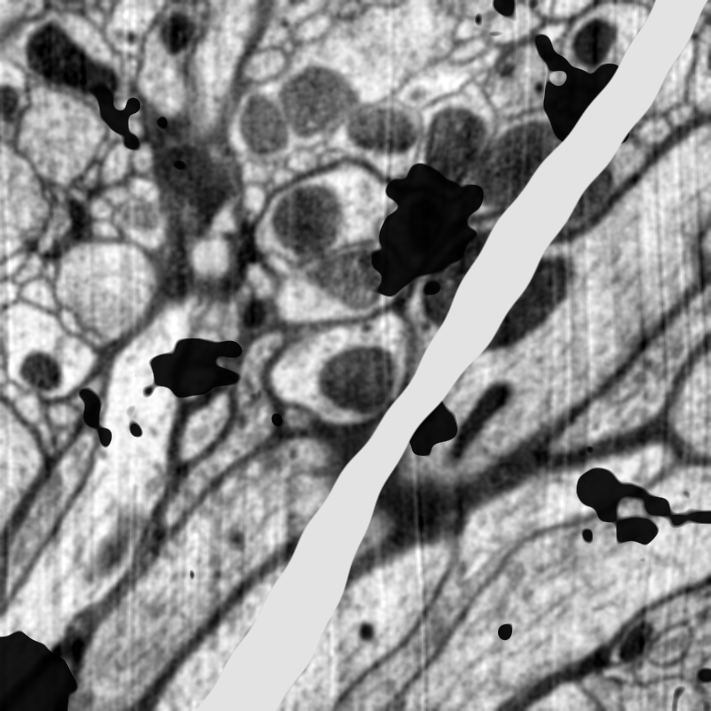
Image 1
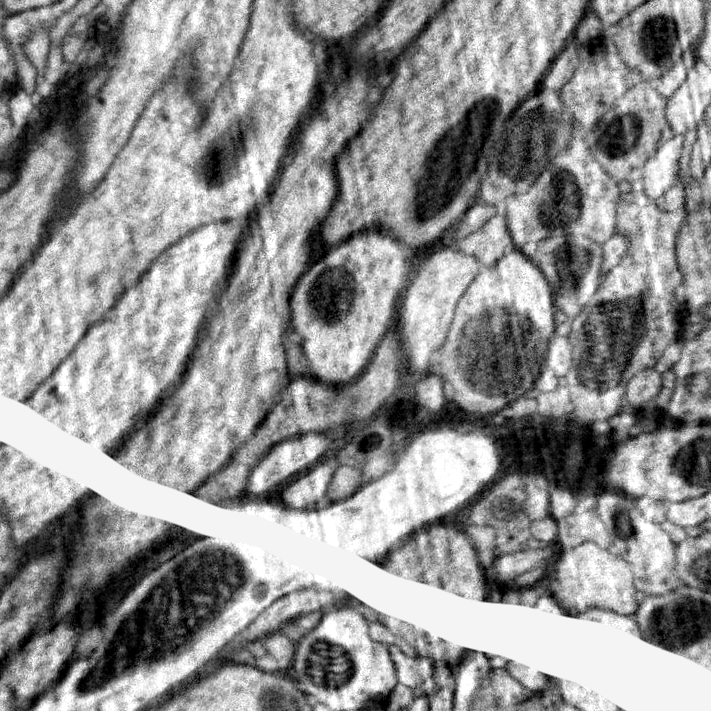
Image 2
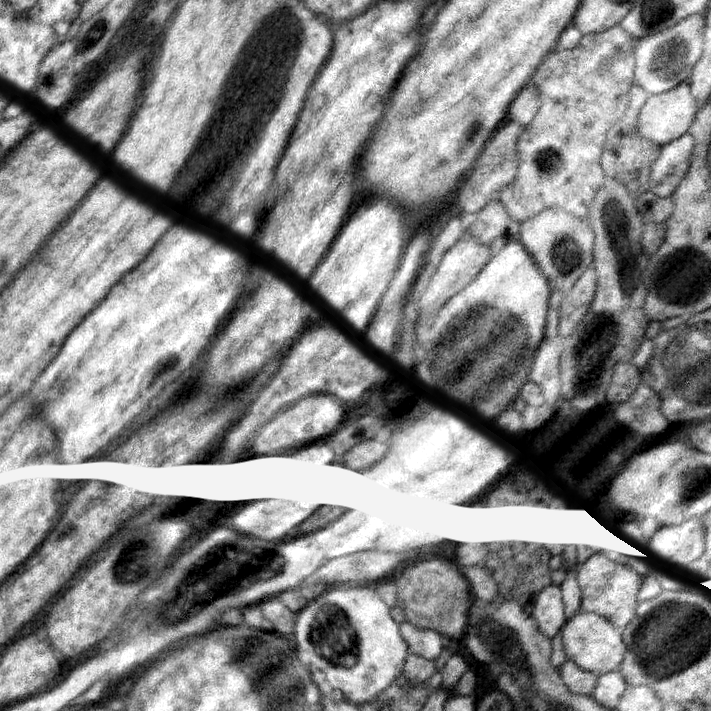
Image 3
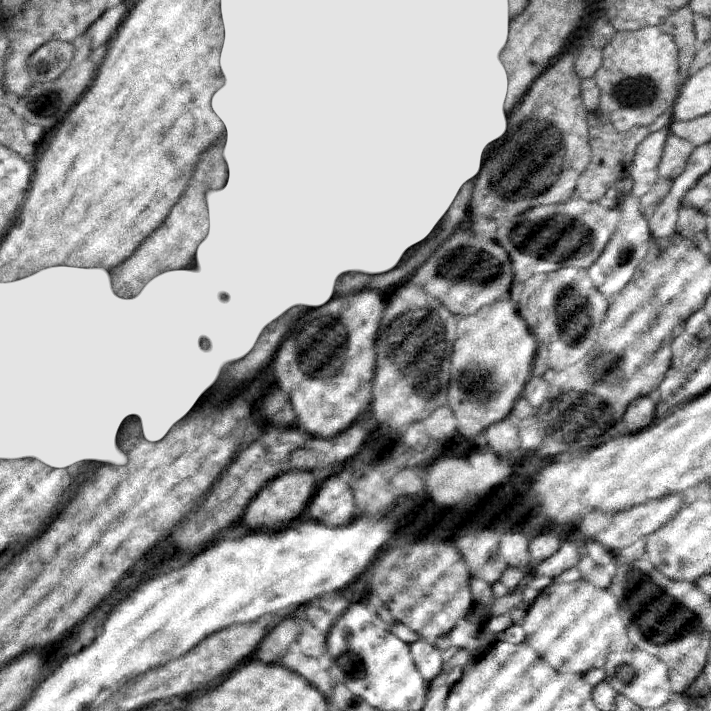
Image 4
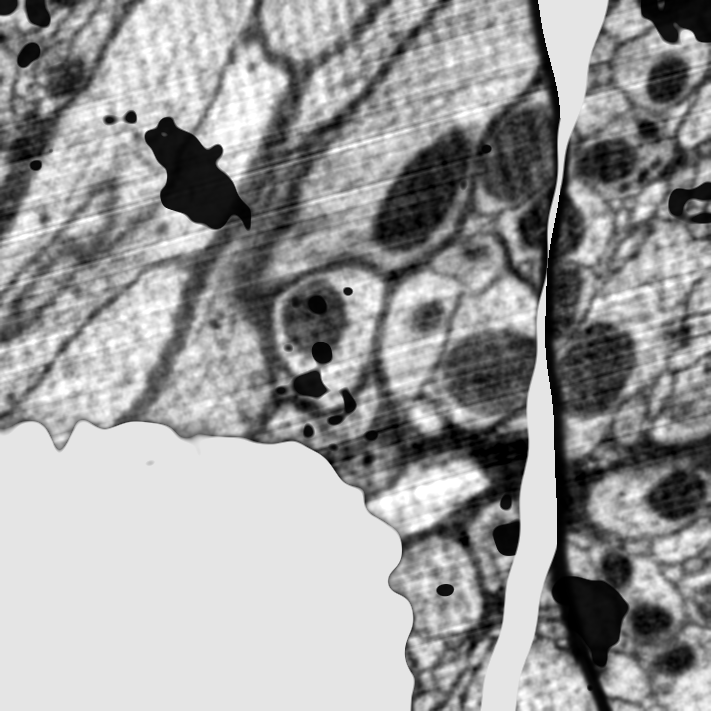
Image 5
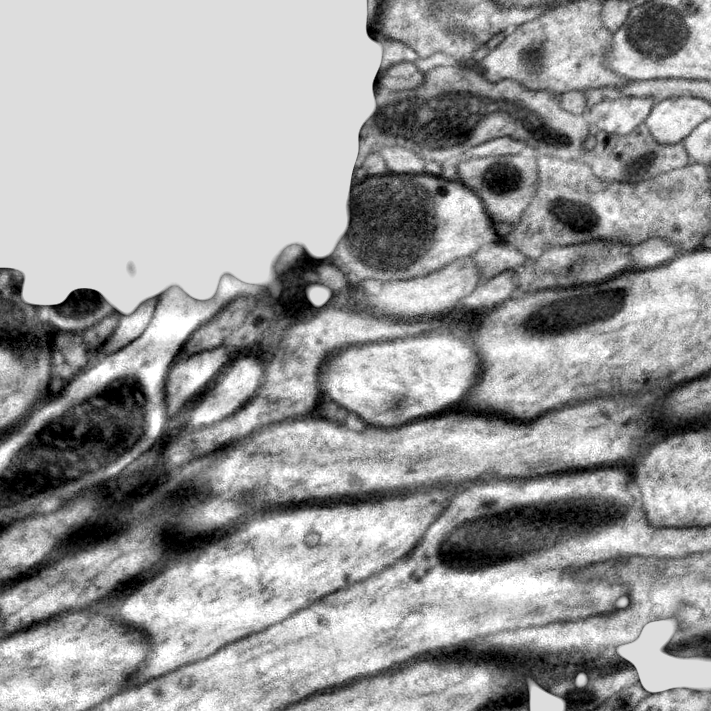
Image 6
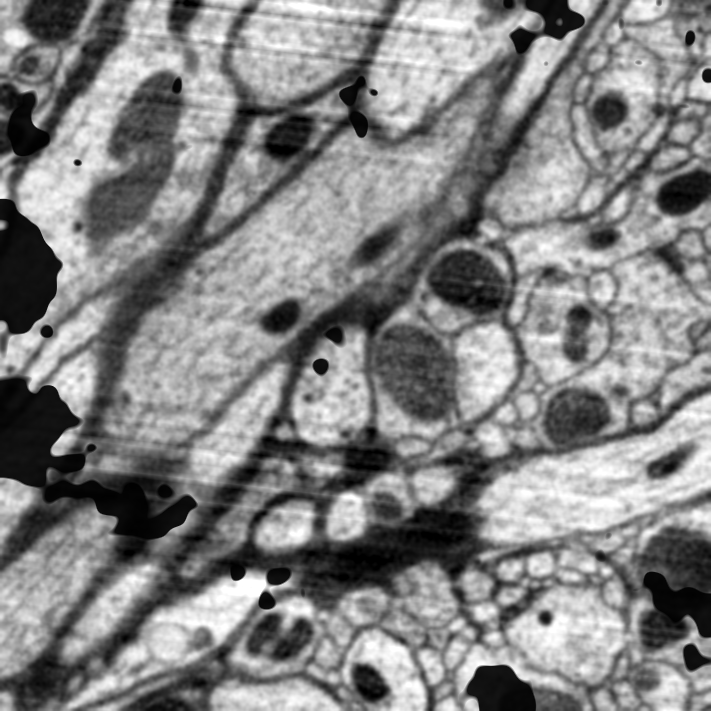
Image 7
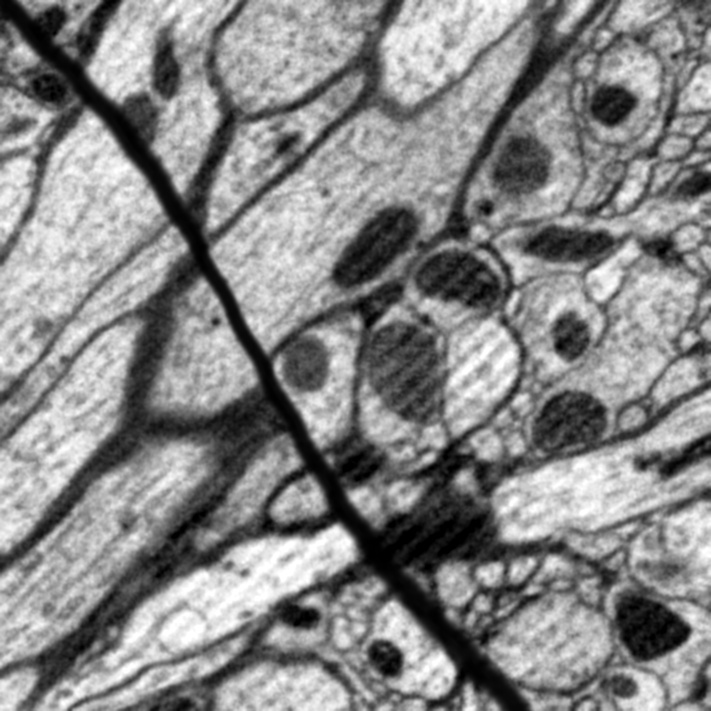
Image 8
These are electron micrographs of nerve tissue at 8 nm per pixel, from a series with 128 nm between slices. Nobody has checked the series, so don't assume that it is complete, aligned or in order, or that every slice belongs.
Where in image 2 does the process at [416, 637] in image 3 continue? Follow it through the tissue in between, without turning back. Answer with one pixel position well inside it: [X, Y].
[412, 672]

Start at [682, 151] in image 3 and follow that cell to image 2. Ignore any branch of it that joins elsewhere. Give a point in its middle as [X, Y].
[660, 172]

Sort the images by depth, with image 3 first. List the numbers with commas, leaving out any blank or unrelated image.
3, 6, 2, 5, 1, 4, 8, 7

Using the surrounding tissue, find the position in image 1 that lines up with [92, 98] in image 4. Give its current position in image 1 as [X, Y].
[635, 613]

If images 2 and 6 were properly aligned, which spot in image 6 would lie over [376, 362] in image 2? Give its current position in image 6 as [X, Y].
[336, 336]

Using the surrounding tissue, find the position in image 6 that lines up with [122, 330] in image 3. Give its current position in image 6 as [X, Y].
[271, 591]

